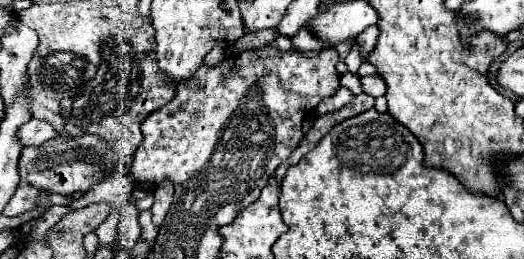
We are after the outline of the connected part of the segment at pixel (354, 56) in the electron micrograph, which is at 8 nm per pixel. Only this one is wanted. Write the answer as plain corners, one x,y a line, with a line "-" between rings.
353,44
353,50
351,50
351,52
349,52
349,56
345,58
347,70
349,70
351,74
357,74
357,70
359,70
361,62
363,62
363,58
359,56
359,46
357,46
357,44

